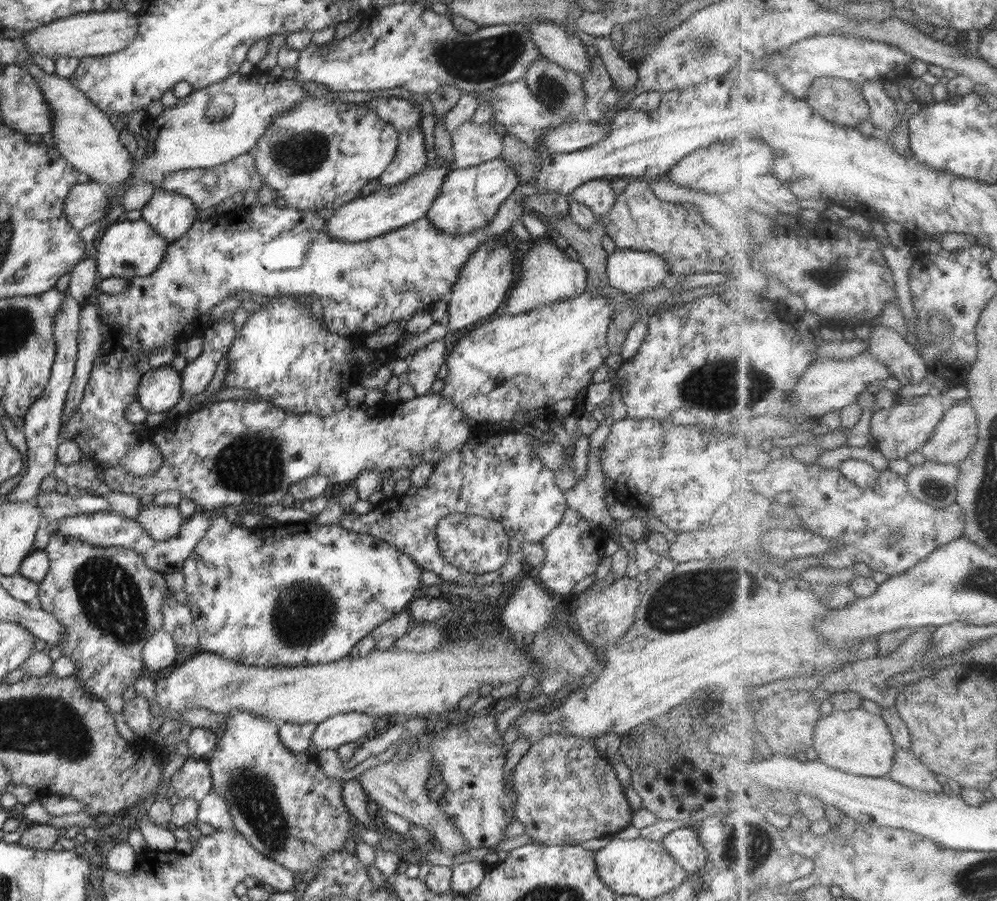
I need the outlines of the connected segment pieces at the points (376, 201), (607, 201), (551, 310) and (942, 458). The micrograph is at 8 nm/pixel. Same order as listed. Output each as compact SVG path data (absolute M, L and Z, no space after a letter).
M437 161L431 168L426 167L395 186L381 188L379 192L356 198L333 212L332 218L327 221L327 234L339 242L361 242L413 224L426 216L426 212L440 196L446 176L452 170L450 164Z
M604 179L586 182L568 195L569 199L588 206L595 215L606 215L617 200L611 183L612 180Z
M586 290L584 293L576 298L570 298L563 302L554 302L549 306L542 306L523 314L516 316L502 315L494 317L493 320L484 322L480 327L474 328L468 335L463 336L460 340L456 341L453 346L453 350L446 357L446 364L448 365L447 376L443 378L444 386L439 392L440 395L450 399L454 406L460 409L465 416L466 420L476 420L481 423L484 421L500 422L500 420L523 420L525 418L533 418L535 414L544 412L548 408L552 407L558 400L564 400L564 398L571 398L578 400L584 393L584 390L588 388L592 382L592 376L602 364L606 362L606 358L611 354L610 348L608 348L607 334L610 322L612 322L615 316L617 306L615 300L610 296L605 298L604 296L595 296L594 293Z
M967 397L946 411L946 418L922 453L927 460L942 464L959 464L972 455L980 439L978 410Z

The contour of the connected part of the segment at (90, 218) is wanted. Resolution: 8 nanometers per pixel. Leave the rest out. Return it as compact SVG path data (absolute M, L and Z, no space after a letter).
M95 181L76 184L67 195L64 215L68 223L78 232L95 224L109 210L109 200Z

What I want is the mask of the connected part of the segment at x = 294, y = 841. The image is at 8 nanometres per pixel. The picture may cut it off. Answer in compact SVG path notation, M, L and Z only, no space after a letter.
M235 710L235 712L229 712L224 715L226 718L224 730L219 732L219 739L216 747L206 758L208 768L210 768L212 778L212 791L226 801L229 807L229 813L232 817L232 822L240 834L246 837L246 840L262 855L276 861L284 868L291 870L294 875L299 878L304 872L312 868L316 868L316 865L322 861L322 857L326 853L332 853L334 850L345 849L345 842L352 838L352 832L350 832L350 823L353 822L353 818L350 816L350 811L344 806L344 799L342 799L342 788L344 787L344 780L333 780L328 778L324 774L322 768L319 766L318 760L314 755L308 755L305 751L300 753L294 753L282 744L280 737L278 736L279 722L270 721L260 716L254 716L246 710Z

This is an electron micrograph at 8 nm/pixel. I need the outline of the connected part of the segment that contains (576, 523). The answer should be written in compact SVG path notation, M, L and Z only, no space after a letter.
M567 508L560 524L540 541L546 557L538 567L538 582L551 594L560 599L569 599L580 580L594 573L604 557L608 537L606 530L584 519L576 510Z

